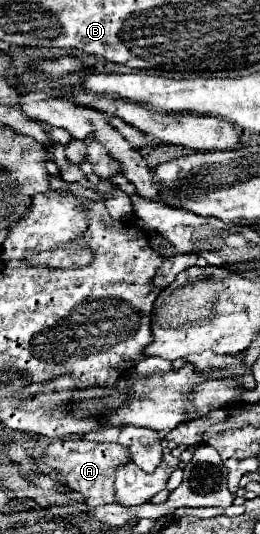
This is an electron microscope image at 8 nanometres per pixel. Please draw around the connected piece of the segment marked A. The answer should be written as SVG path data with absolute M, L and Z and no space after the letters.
M54 440L46 446L42 458L48 468L52 468L70 490L84 496L88 506L102 506L116 502L114 500L114 468L126 464L130 460L128 450L120 444L96 444L94 448L88 446L86 440Z

